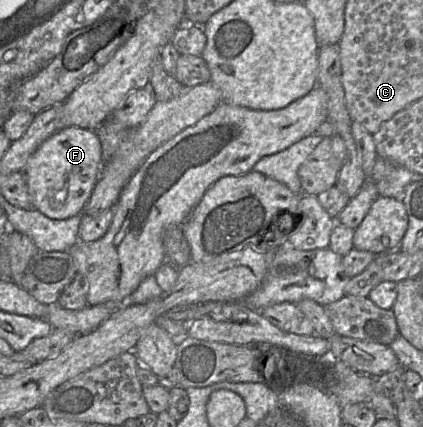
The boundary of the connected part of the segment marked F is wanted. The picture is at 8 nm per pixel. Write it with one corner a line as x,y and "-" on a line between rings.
70,126
47,138
22,170
32,207
48,218
64,220
84,212
103,169
102,147
95,130

